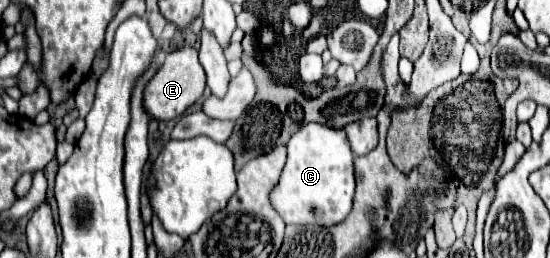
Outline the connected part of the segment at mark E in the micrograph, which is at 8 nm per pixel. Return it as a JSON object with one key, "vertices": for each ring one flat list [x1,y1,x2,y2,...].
{"vertices":[[186,46,170,52,166,56,166,62,148,80,144,88,142,106,154,120,172,120,178,118,186,108,190,108,202,96,204,88,206,88,206,74,202,70,202,64,198,62,198,50]]}

